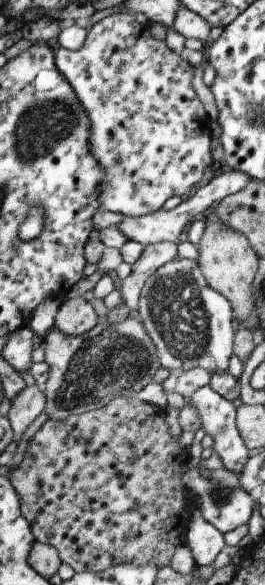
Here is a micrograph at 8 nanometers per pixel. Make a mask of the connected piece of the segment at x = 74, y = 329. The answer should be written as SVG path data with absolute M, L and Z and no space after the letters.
M83 297L64 301L56 316L56 328L69 336L81 336L92 331L101 321L95 308Z

